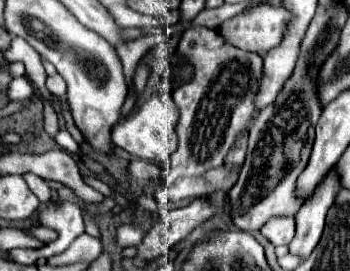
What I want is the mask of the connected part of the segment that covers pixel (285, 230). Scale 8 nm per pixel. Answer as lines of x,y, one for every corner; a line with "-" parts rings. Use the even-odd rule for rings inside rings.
273,217
263,227
261,233
277,247
277,245
289,245
295,235
295,219
293,217

